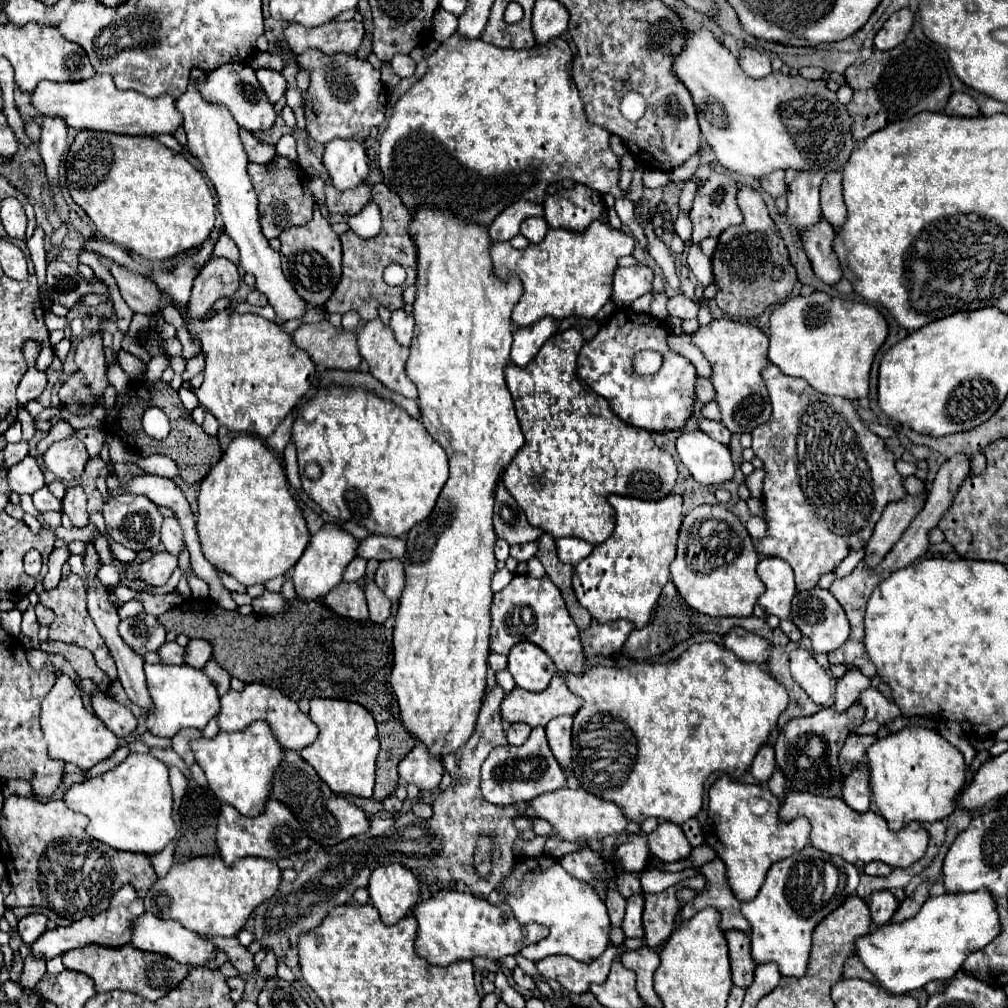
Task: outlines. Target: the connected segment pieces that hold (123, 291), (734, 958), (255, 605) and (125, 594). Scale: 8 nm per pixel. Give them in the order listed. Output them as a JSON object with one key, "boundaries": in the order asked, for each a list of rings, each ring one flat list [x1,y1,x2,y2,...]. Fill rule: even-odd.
{"boundaries":[[[118,263,110,265,110,273,118,283,120,295,134,313,144,313,144,315,160,313,162,293,158,291,156,283,148,281,142,275,134,275,126,267,120,267]],[[724,931,730,951,730,965,732,965,732,981,734,985,748,987,754,977,754,959,750,955,750,941,748,935,742,931]],[[262,593,260,597,252,599,252,609,258,613,266,613,266,615,274,615,278,611,284,611,286,599,280,593]],[[118,585,115,588,115,593,118,597,118,601,120,601,120,606,122,606,124,603,136,598,136,595,138,595,139,591,133,590,124,585]]]}

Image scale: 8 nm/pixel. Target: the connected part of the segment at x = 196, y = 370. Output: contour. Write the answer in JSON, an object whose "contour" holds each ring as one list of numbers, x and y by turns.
{"contour":[[200,351,197,356,186,360,186,369,182,374,182,379,184,381,190,381,194,376,204,372,204,370,205,359,202,351]]}

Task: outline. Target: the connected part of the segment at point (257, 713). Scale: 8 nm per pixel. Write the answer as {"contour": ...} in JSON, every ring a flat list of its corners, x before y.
{"contour":[[248,683,244,687,244,691,228,691,224,697,220,697,220,729,222,731,240,731,244,727,248,727,248,723,256,721,256,719,264,719,268,721,268,725,272,725,272,733,276,735,278,745,282,745,284,749,294,749,300,751,308,745,312,745,318,737,318,727,312,723,312,719,308,715,304,715,298,709,298,703,292,701,290,697,286,697,284,693,280,693,274,687,262,685,262,683]]}

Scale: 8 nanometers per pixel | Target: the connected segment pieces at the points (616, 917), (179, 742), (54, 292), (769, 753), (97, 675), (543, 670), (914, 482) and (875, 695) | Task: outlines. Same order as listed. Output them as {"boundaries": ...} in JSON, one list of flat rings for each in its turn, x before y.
{"boundaries":[[[612,883,610,885,610,891,608,891,608,899,606,899,606,907,608,907,608,913,610,913,610,923,614,927,620,925,622,917,624,917,624,905,626,905,626,899,618,893,616,885]],[[182,729,172,737,172,749,184,759,184,763,190,767,194,763,194,753,190,751,190,739,200,737,198,729]],[[48,261,46,267,46,289,40,291,38,299,44,311,50,311,54,303,64,307,74,307,80,297,86,293,106,293,108,287,104,283,88,285,68,263,64,261]],[[764,743,758,749,758,753,756,753,754,761,752,761,752,775,758,781,768,781,770,775,774,773,774,767,776,767,776,763,774,763,774,749,772,749,770,743]],[[44,641,44,643,40,643,40,649,66,657,80,679,94,681,102,691,106,691,110,687,108,675,98,669,98,665,96,665,96,661,94,661,94,657,92,657,92,653,88,649,68,645,68,643,58,643,58,641]],[[520,641,510,649,508,671,518,687,526,691,542,691,556,675,556,665,538,645]],[[910,475,910,477,906,477,906,481,904,481,904,487,906,487,906,491,910,493,910,495,920,495,924,489,926,489,926,485,924,485,924,481,920,481,918,477,914,477,914,475]],[[872,687,862,691,858,703,866,707,866,717,864,717,866,721,876,719,880,723,888,723,888,721,892,721,892,719,902,715,894,701,888,701,878,689,872,689]]]}

